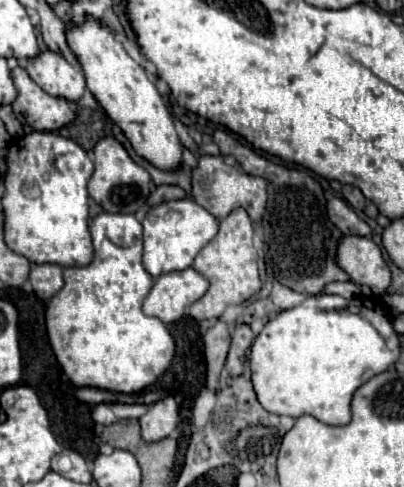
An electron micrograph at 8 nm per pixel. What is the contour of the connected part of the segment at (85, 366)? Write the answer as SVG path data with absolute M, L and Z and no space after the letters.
M102 212L90 220L94 240L94 260L88 266L64 268L64 288L50 300L46 310L46 330L50 346L74 386L92 386L124 394L142 392L156 382L174 358L174 338L166 324L142 312L142 302L154 280L142 266L142 224L132 214Z

